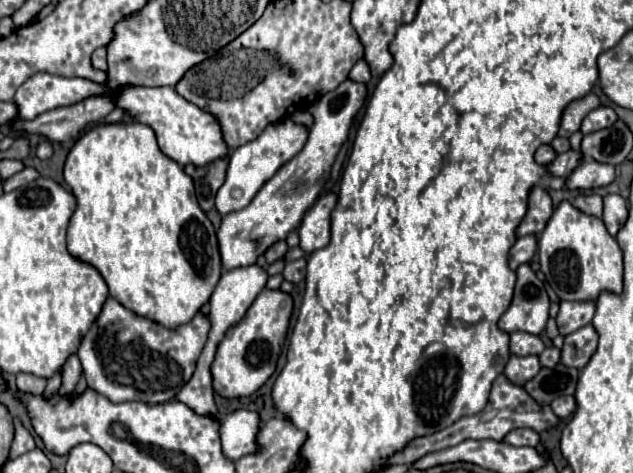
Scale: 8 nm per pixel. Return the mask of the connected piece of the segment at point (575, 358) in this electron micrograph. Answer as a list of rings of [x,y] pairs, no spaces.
[[[591,325],[581,327],[579,331],[565,337],[565,345],[561,349],[561,363],[567,367],[583,369],[591,355],[597,349],[597,333]]]

